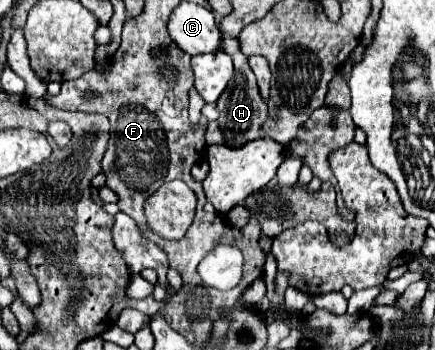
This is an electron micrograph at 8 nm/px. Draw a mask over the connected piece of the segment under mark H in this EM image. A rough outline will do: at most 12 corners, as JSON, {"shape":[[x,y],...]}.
{"shape":[[221,33],[235,63],[217,101],[229,145],[263,137],[267,105],[239,39]]}

